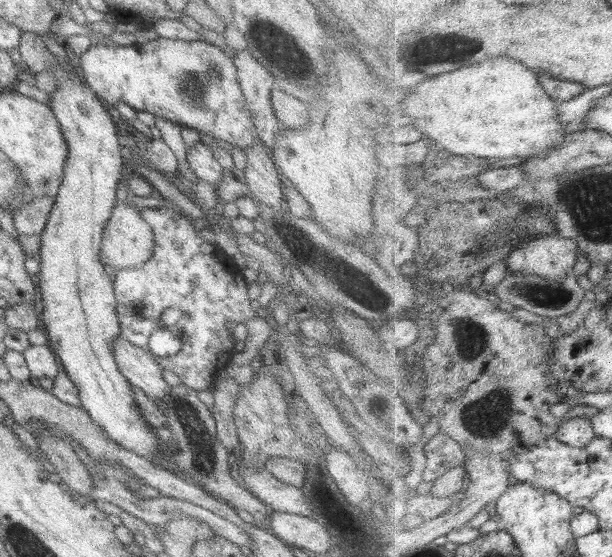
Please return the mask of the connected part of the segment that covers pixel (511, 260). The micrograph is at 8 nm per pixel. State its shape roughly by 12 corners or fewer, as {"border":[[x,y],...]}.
{"border":[[529,235],[507,257],[510,271],[565,277],[578,241]]}

